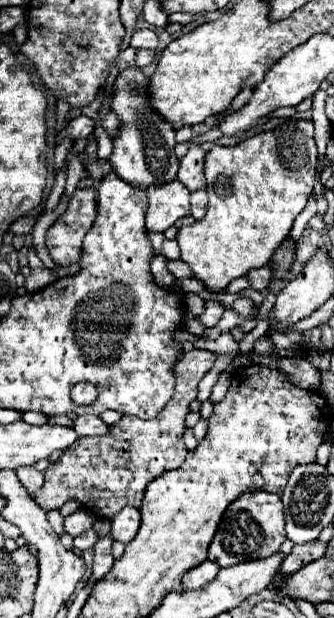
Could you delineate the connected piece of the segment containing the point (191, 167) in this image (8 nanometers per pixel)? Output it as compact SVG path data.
M190 145L188 153L180 159L180 171L178 171L178 181L190 191L206 189L206 179L204 179L204 147L202 145Z

